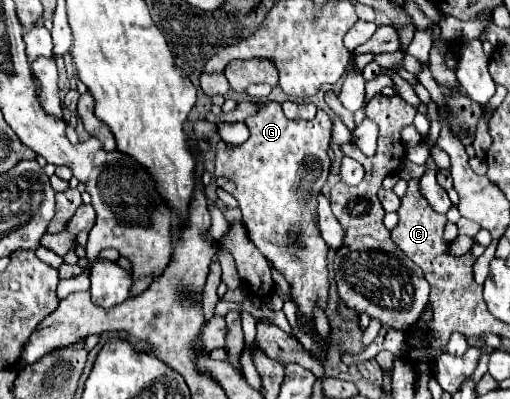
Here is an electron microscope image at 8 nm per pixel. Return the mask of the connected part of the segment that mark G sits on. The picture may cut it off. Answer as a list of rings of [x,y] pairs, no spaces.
[[[266,103],[258,115],[248,117],[246,125],[250,129],[250,139],[242,145],[236,145],[232,153],[224,153],[224,143],[216,147],[216,183],[232,197],[238,199],[244,225],[248,229],[250,241],[256,249],[288,279],[292,287],[292,297],[304,315],[312,323],[312,307],[326,307],[328,297],[328,269],[326,269],[326,253],[328,245],[320,235],[316,221],[316,195],[322,191],[328,171],[330,157],[326,155],[330,145],[330,129],[332,121],[326,111],[318,111],[310,121],[292,121],[282,113],[280,103]]]

